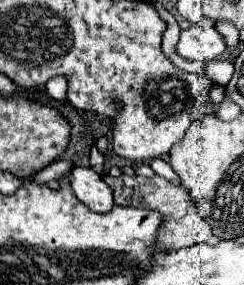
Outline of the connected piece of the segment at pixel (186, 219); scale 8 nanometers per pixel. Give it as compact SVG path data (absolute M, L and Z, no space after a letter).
M121 174L119 178L105 176L105 182L113 188L115 194L115 204L117 206L133 206L133 208L149 208L157 210L163 214L163 226L157 238L157 250L179 250L195 244L207 244L207 242L217 242L221 240L219 236L213 234L209 224L199 216L199 210L195 202L191 202L191 194L183 190L183 186L173 184L161 176L153 178L143 178L143 176L127 176Z

